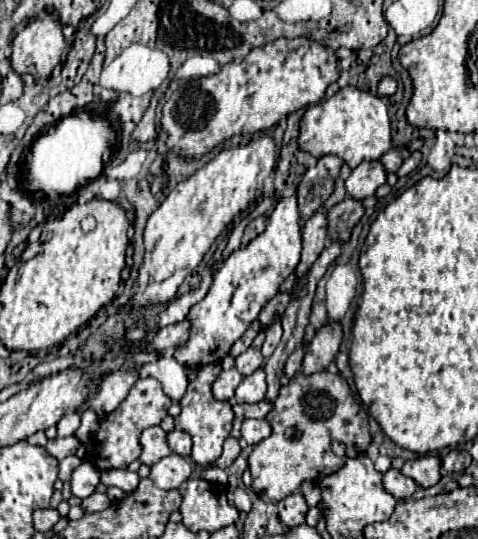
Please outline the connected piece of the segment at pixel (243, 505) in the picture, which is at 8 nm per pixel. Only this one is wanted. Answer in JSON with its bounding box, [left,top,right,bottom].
[228,488,252,512]

